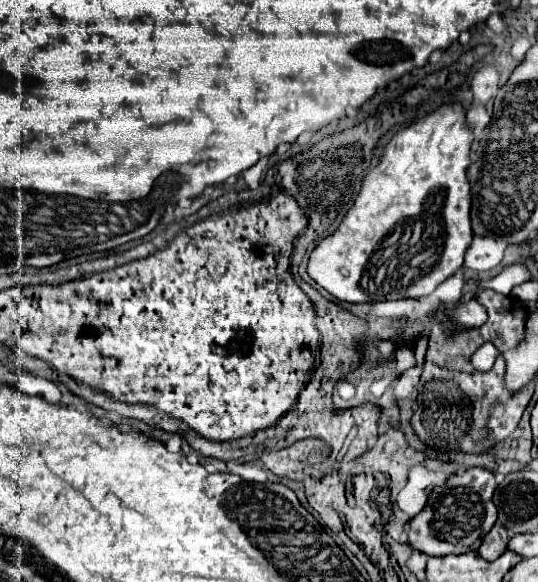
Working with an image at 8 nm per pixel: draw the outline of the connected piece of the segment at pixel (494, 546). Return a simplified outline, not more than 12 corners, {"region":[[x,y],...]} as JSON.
{"region":[[492,527],[484,537],[478,555],[486,561],[506,551],[508,529]]}

